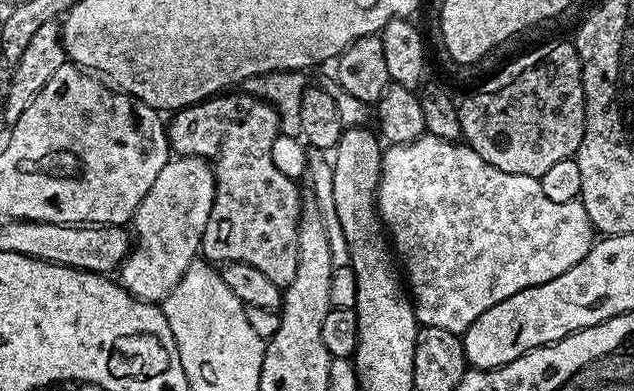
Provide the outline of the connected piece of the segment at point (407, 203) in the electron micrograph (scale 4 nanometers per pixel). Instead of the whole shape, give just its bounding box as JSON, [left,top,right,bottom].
[378,135,594,334]

